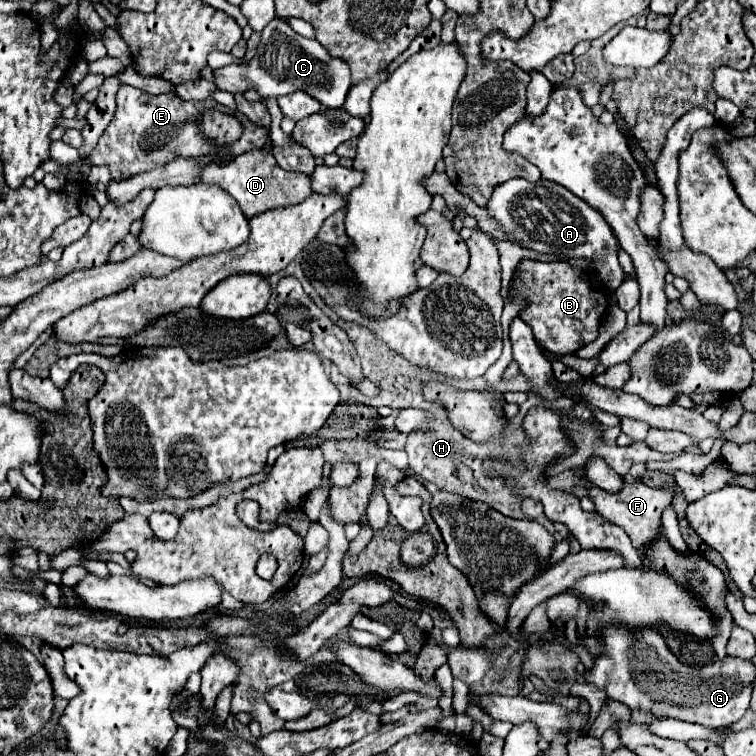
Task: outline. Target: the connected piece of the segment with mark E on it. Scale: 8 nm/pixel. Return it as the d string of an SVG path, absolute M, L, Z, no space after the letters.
M120 85L118 93L116 93L116 113L114 113L110 125L106 127L106 131L102 133L98 147L92 153L92 165L108 165L110 173L116 173L116 181L124 181L142 171L146 173L156 167L164 167L166 163L170 163L178 157L198 159L198 157L206 157L212 153L218 155L218 151L226 149L226 147L210 145L208 141L204 141L200 137L198 127L196 127L196 115L202 111L208 111L208 109L220 109L224 113L236 115L244 125L244 135L234 145L226 145L226 147L236 149L238 155L264 147L268 131L264 127L252 123L240 111L232 111L224 105L214 103L212 99L206 99L204 103L202 101L184 101L172 93L148 95L136 87Z

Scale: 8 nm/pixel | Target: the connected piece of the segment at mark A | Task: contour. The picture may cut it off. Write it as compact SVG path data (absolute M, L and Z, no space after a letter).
M508 179L494 187L492 197L484 209L486 215L496 221L506 241L522 249L554 255L558 259L588 259L594 263L602 281L610 289L620 287L622 281L618 281L618 237L594 207L578 199L562 185L544 179L540 179L538 183L528 183L526 179Z

